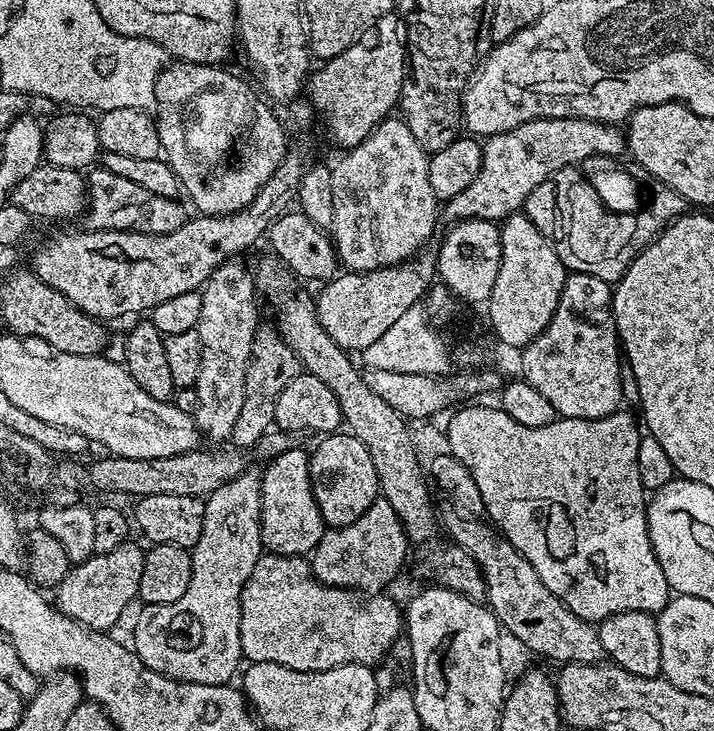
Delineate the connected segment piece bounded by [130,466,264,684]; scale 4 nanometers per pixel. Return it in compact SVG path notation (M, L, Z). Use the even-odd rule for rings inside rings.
M249 466L242 474L238 474L238 478L234 478L230 482L226 482L226 486L218 486L218 490L214 490L204 500L204 517L202 518L202 535L198 538L198 542L192 547L192 573L190 574L190 587L182 594L182 598L178 598L178 602L170 602L169 604L144 604L141 607L140 617L136 620L136 625L132 628L131 647L136 653L136 657L143 662L150 670L154 670L158 674L166 674L175 680L185 680L186 682L198 682L199 684L226 684L233 678L232 675L239 673L242 668L242 634L240 633L240 623L242 622L242 606L240 599L242 598L242 590L246 586L246 578L250 578L254 566L260 561L264 543L262 542L262 534L260 533L260 510L262 500L262 486L260 485L261 469L256 466Z

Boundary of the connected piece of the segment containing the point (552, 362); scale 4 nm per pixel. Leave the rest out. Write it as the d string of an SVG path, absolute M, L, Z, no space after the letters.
M585 272L568 275L562 286L562 298L550 318L548 328L524 345L520 356L519 375L534 390L538 390L554 406L557 417L593 420L608 416L621 407L619 366L622 349L616 335L616 323L612 317L612 289L602 278L594 278Z

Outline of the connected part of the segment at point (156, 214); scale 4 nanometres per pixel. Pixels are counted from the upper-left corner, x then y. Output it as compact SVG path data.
M96 166L86 176L86 217L87 227L92 230L114 232L145 232L151 236L170 234L184 225L186 213L179 199L171 196L150 194L138 182L122 178L110 169Z

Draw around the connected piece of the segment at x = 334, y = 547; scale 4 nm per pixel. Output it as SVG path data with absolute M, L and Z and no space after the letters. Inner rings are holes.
M377 498L370 510L366 510L362 518L350 522L350 526L325 530L318 546L310 554L310 563L313 574L323 584L346 588L357 594L380 594L399 574L407 556L409 559L410 541L398 514L394 514L394 506Z

